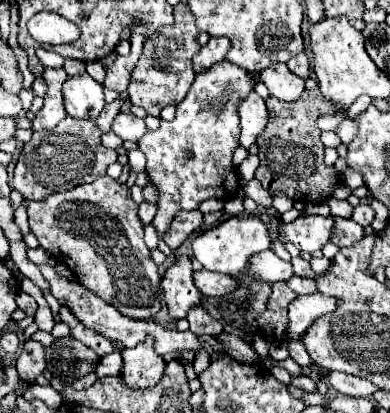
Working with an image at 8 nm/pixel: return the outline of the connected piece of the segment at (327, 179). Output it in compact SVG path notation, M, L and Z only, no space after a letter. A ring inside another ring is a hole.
M318 88L306 90L304 96L296 102L280 102L276 98L266 98L268 106L268 124L262 134L258 134L258 158L260 166L256 170L256 180L270 192L284 190L284 194L292 200L300 202L320 202L326 200L322 196L332 194L332 186L338 184L332 166L324 164L324 148L320 142L320 128L316 120L322 114L337 113L334 104L326 100ZM282 176L288 184L282 184Z

